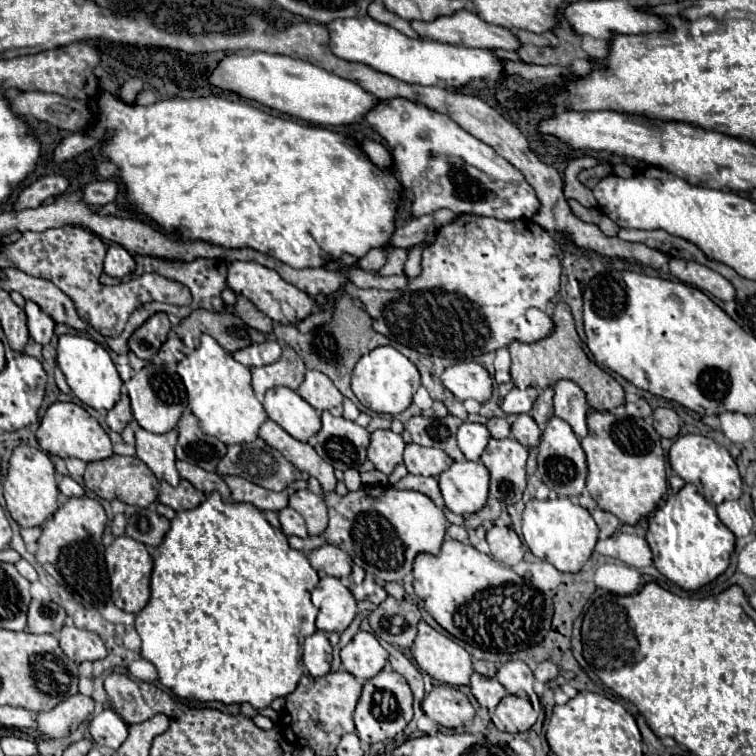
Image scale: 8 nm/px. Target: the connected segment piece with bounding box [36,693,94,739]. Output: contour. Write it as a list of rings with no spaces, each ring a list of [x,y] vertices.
[[[78,693],[78,695],[62,701],[54,709],[50,709],[46,713],[38,713],[36,715],[38,731],[52,739],[68,737],[72,731],[78,729],[78,725],[82,721],[86,721],[92,715],[92,711],[94,711],[94,701],[90,697],[84,697]]]

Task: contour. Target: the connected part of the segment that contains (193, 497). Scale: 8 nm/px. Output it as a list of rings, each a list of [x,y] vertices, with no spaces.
[[[180,479],[178,487],[172,487],[166,481],[160,481],[158,501],[172,507],[174,511],[196,507],[198,503],[202,503],[202,499],[204,499],[202,493],[192,483],[188,483],[186,479]]]

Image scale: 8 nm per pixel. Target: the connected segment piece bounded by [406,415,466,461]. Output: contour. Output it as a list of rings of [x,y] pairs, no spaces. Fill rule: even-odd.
[[[446,415],[442,419],[432,417],[412,417],[406,423],[406,429],[412,433],[412,441],[424,447],[436,447],[446,451],[454,461],[464,461],[464,453],[456,443],[456,431],[462,421],[454,415]]]

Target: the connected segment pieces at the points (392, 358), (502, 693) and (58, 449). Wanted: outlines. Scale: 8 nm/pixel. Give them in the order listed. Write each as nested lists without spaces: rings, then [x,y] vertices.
[[[376,347],[368,355],[360,357],[360,361],[354,367],[352,373],[352,391],[358,397],[358,401],[376,411],[376,413],[388,413],[398,415],[406,411],[412,403],[412,395],[420,387],[420,373],[414,367],[410,359],[406,359],[400,351],[394,347]]]
[[[472,673],[470,691],[478,699],[478,703],[490,711],[490,715],[494,713],[496,705],[508,695],[506,689],[498,683],[498,679],[494,679],[494,677],[488,679],[488,677],[482,677],[478,673]]]
[[[60,401],[52,403],[42,417],[42,423],[36,431],[36,439],[46,453],[58,455],[62,459],[76,457],[88,463],[88,461],[102,461],[112,455],[112,441],[106,435],[106,431],[94,417],[90,417],[80,405],[74,403],[60,403]]]

